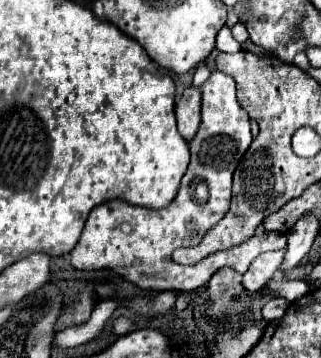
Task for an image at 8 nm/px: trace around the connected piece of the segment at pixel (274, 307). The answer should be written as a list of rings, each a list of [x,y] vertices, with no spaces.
[[[273,298],[271,301],[265,303],[265,307],[262,308],[262,317],[266,321],[274,321],[284,316],[289,301],[285,298]]]

